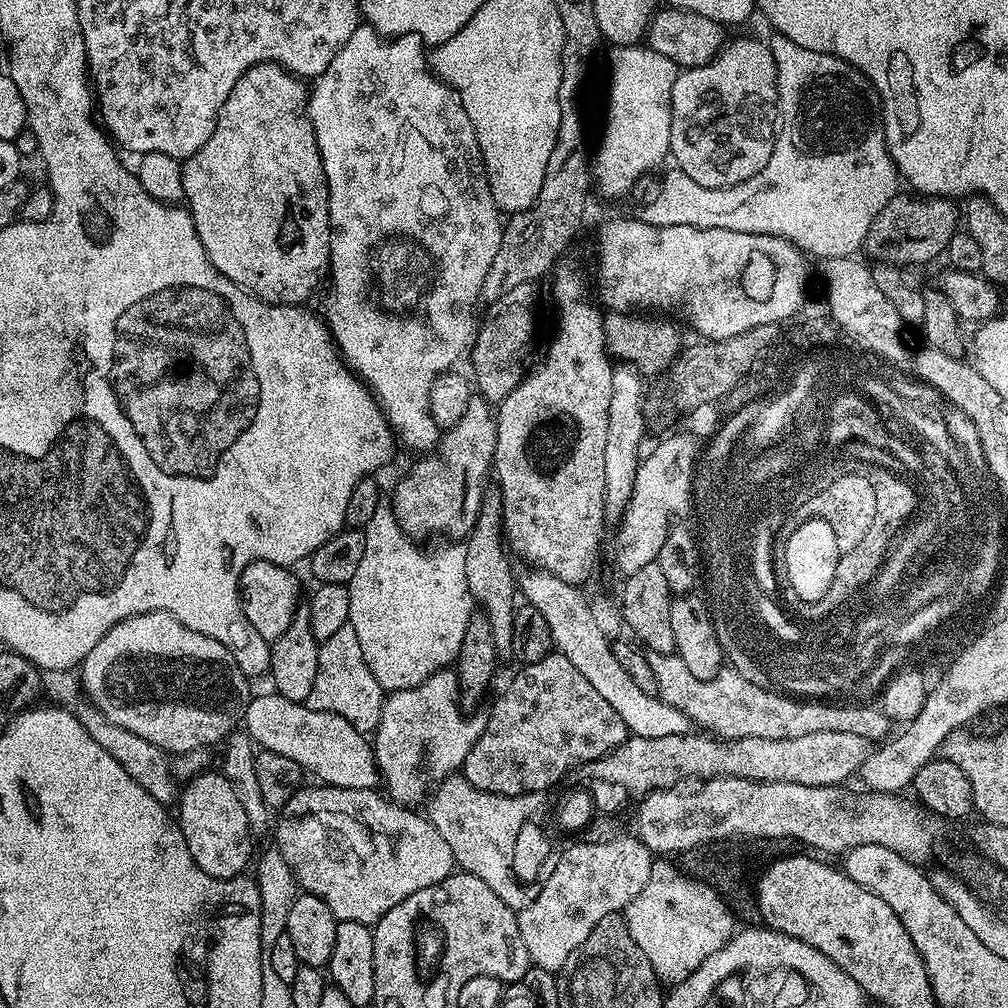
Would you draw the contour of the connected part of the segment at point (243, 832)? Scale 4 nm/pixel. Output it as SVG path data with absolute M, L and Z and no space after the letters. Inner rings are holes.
M205 770L192 777L179 793L179 804L178 823L194 862L198 862L198 866L214 878L233 880L235 876L241 875L247 869L244 867L248 864L254 837L248 831L246 810L242 810L242 802L238 802L224 773Z

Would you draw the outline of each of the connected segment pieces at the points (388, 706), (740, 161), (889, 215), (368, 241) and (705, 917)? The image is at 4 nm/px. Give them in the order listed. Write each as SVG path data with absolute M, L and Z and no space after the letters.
M452 670L435 672L426 678L426 682L410 690L391 693L384 701L384 709L374 733L379 779L383 787L388 787L387 799L399 806L423 805L433 790L439 788L448 777L457 775L463 769L466 754L470 754L474 742L478 742L484 729L485 717L472 715L476 714L466 714L460 703L460 683Z
M729 39L724 47L720 49L719 54L710 62L706 62L697 68L683 69L677 75L672 87L672 117L670 118L670 146L668 151L671 159L673 161L676 159L675 167L681 172L690 174L690 178L694 178L694 182L698 182L698 186L710 186L711 188L738 186L742 182L754 178L754 174L758 174L762 170L762 166L766 166L766 162L770 162L770 154L774 150L774 142L776 141L776 133L778 131L776 63L771 58L772 52L763 39L761 41Z
M917 192L897 193L879 212L878 218L871 224L865 240L864 252L872 256L872 260L889 263L893 266L907 268L914 264L924 264L940 257L947 251L950 238L958 230L960 210L954 206L955 201L944 196L925 196Z
M367 22L361 23L354 34L350 34L350 42L346 42L346 46L342 46L342 50L334 54L334 62L326 66L322 75L315 77L310 88L307 113L308 123L311 124L314 138L318 142L324 177L328 183L328 213L332 227L328 259L330 280L332 276L332 297L328 300L328 316L326 315L328 330L340 349L344 363L360 377L380 405L395 439L399 443L401 440L410 451L420 452L416 454L431 453L442 435L442 429L432 415L432 387L442 373L459 365L456 363L460 356L467 357L472 345L476 343L478 320L472 317L472 307L480 300L482 284L486 282L486 274L490 274L490 264L494 262L494 254L498 254L504 229L502 213L490 190L488 167L484 164L476 131L462 106L462 98L432 71L424 40L413 32L391 38L382 36Z
M660 858L653 863L650 878L634 902L622 915L634 942L646 954L654 974L664 986L678 986L690 978L722 946L733 939L738 921L728 904L704 880L698 880L683 867Z

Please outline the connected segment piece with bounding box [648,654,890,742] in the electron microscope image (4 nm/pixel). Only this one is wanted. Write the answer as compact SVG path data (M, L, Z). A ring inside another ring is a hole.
M675 654L648 656L654 670L656 692L674 710L682 710L693 725L706 728L713 737L725 741L738 738L802 738L802 734L818 734L822 730L838 730L846 734L858 734L870 742L880 742L889 735L890 721L879 707L845 706L840 702L805 702L778 692L770 692L754 682L746 682L731 666L721 667L717 676L699 680L690 674L686 662ZM888 732L888 733L887 733ZM885 735L885 736L884 736ZM884 736L884 737L883 737Z

